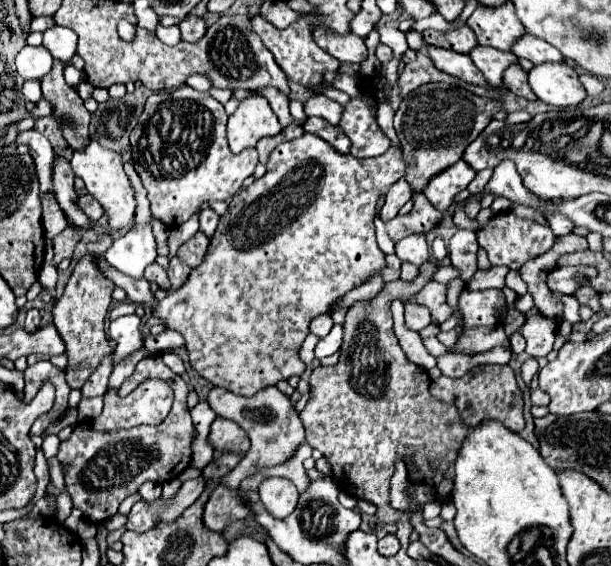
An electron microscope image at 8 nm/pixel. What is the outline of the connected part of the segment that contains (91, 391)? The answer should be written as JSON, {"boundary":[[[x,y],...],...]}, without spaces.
{"boundary":[[[106,357],[102,361],[102,365],[84,383],[82,397],[98,397],[98,395],[104,395],[108,391],[108,377],[110,377],[110,373],[112,373],[112,365],[110,365],[110,357]]]}

